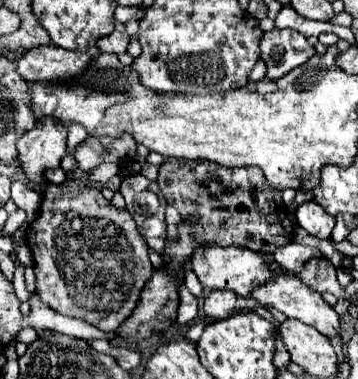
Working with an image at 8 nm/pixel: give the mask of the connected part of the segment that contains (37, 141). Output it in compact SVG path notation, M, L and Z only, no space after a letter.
M43 118L39 126L27 132L21 140L17 140L19 160L33 182L43 180L45 168L57 168L61 158L67 154L67 130L63 126L55 126L51 118Z

